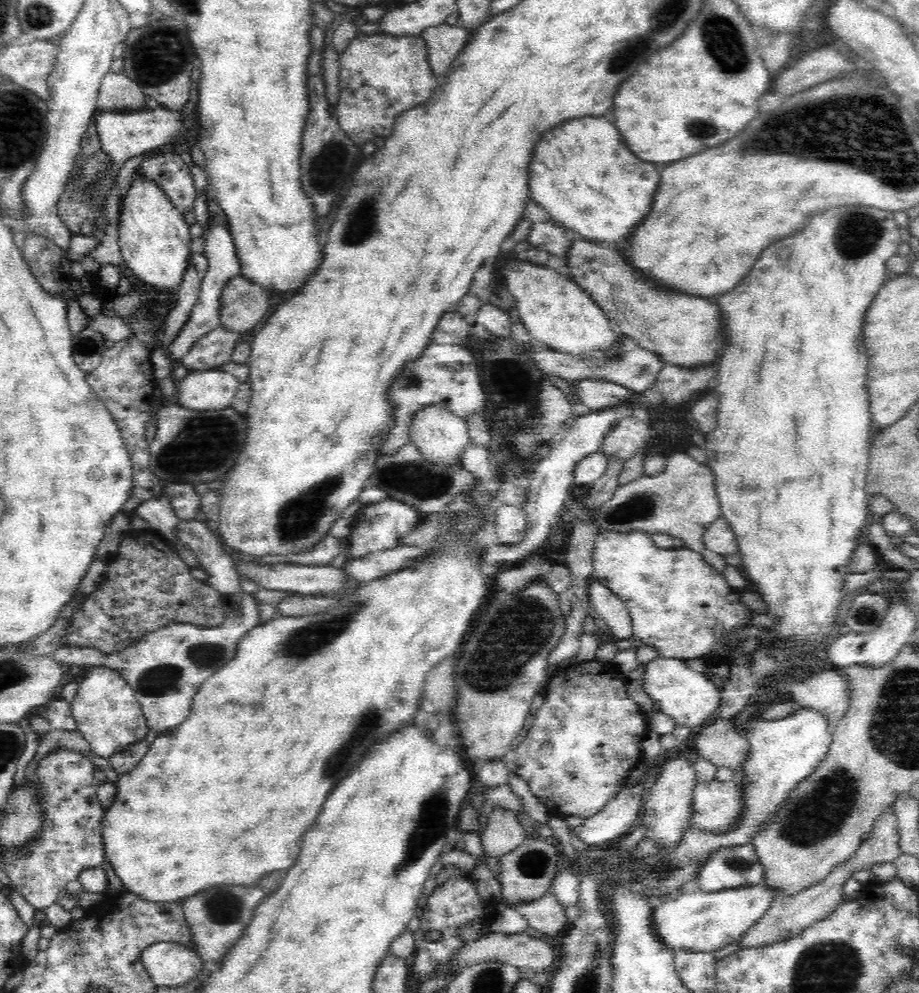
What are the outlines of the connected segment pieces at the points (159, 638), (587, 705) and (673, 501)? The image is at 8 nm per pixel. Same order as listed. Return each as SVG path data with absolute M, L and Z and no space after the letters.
M240 591L236 594L226 594L224 602L225 620L219 626L170 624L162 630L142 636L122 652L102 654L95 648L67 644L59 647L50 656L62 665L104 666L120 671L120 675L135 692L148 728L158 735L164 734L188 718L194 695L199 691L200 685L235 657L238 642L246 633L261 625L257 607L259 601L254 593Z
M581 661L557 670L544 685L544 703L533 717L533 725L524 740L503 756L506 767L528 783L530 792L557 816L595 815L625 786L632 768L642 760L640 743L647 735L647 717L629 697L626 678L610 663Z
M672 454L660 474L644 475L634 482L620 486L614 496L602 504L599 510L589 511L584 499L571 498L564 505L559 516L561 524L576 524L594 519L594 525L601 531L669 534L682 540L684 546L695 552L705 550L703 542L706 528L722 518L722 507L716 493L716 482L713 470L706 464L698 464L688 454Z

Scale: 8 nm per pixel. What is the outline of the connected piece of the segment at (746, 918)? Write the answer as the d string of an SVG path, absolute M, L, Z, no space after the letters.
M765 882L718 892L704 892L699 888L694 892L684 891L677 899L653 907L653 932L674 953L682 948L711 953L739 940L746 929L768 912L777 894L777 890L768 888Z

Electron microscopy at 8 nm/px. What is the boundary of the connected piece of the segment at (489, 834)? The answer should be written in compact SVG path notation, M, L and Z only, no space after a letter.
M497 807L487 817L486 826L479 832L485 854L501 857L518 848L527 837L514 811Z

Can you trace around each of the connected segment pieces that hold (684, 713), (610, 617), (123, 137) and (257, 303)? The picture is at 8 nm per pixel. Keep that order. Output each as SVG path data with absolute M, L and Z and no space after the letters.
M656 657L643 665L643 689L659 709L677 724L687 726L692 731L708 723L721 701L721 684L704 673L691 670L680 658Z
M596 577L590 578L587 586L589 604L608 623L609 632L618 639L628 639L633 635L632 617L624 601L600 583Z
M158 106L149 110L130 110L130 112L101 112L95 118L95 126L98 132L102 151L108 152L112 156L114 170L123 170L120 168L128 158L142 154L144 152L156 150L160 146L175 143L185 116L178 111L168 110L164 106Z
M242 274L226 282L220 300L221 329L237 333L252 330L270 306L264 290Z

